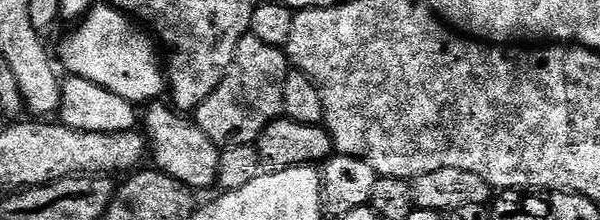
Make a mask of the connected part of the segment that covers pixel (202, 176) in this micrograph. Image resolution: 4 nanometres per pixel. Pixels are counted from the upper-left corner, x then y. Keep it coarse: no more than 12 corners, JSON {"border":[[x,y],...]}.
{"border":[[148,103],[141,128],[158,171],[214,189],[219,147],[194,119]]}

